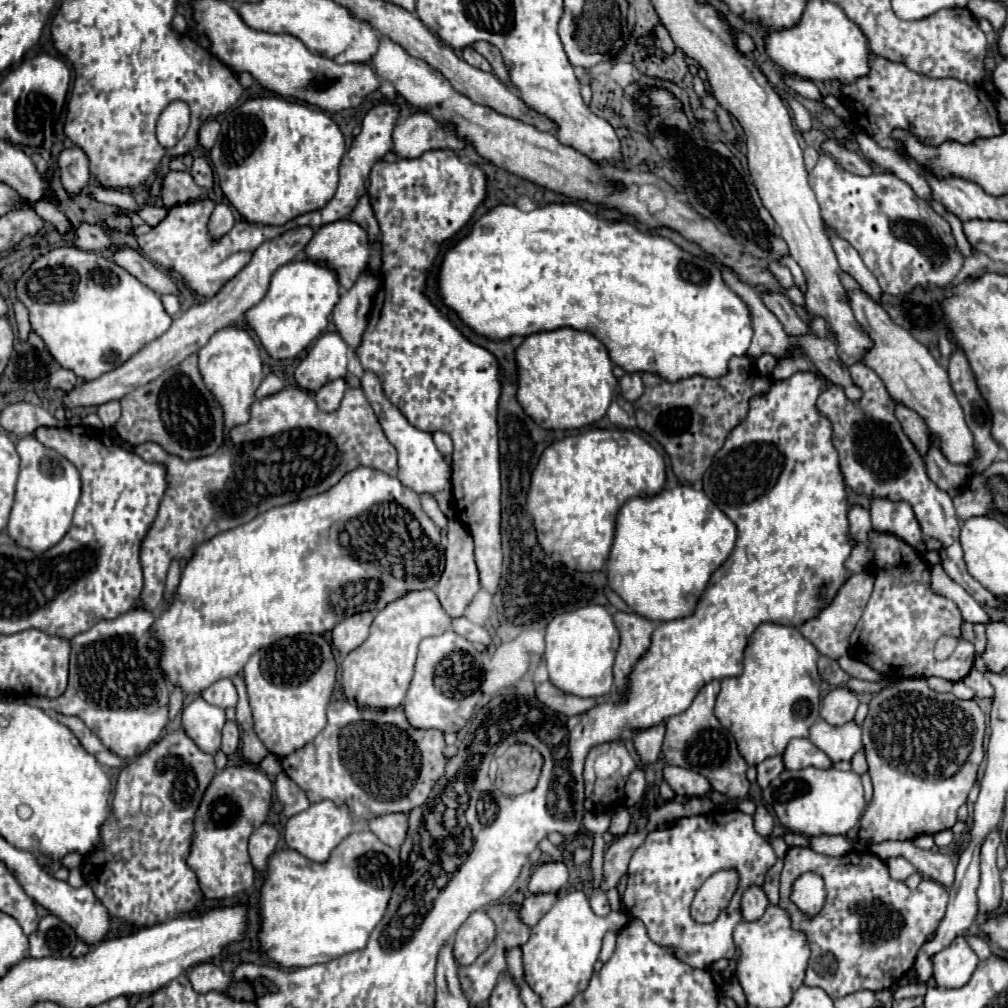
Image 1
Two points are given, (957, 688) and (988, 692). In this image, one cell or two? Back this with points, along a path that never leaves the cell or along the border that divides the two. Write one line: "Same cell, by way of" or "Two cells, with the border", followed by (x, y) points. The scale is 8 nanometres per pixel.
Two cells, with the border (963, 680), (966, 686), (969, 686), (970, 688), (973, 688), (976, 691), (977, 697)

